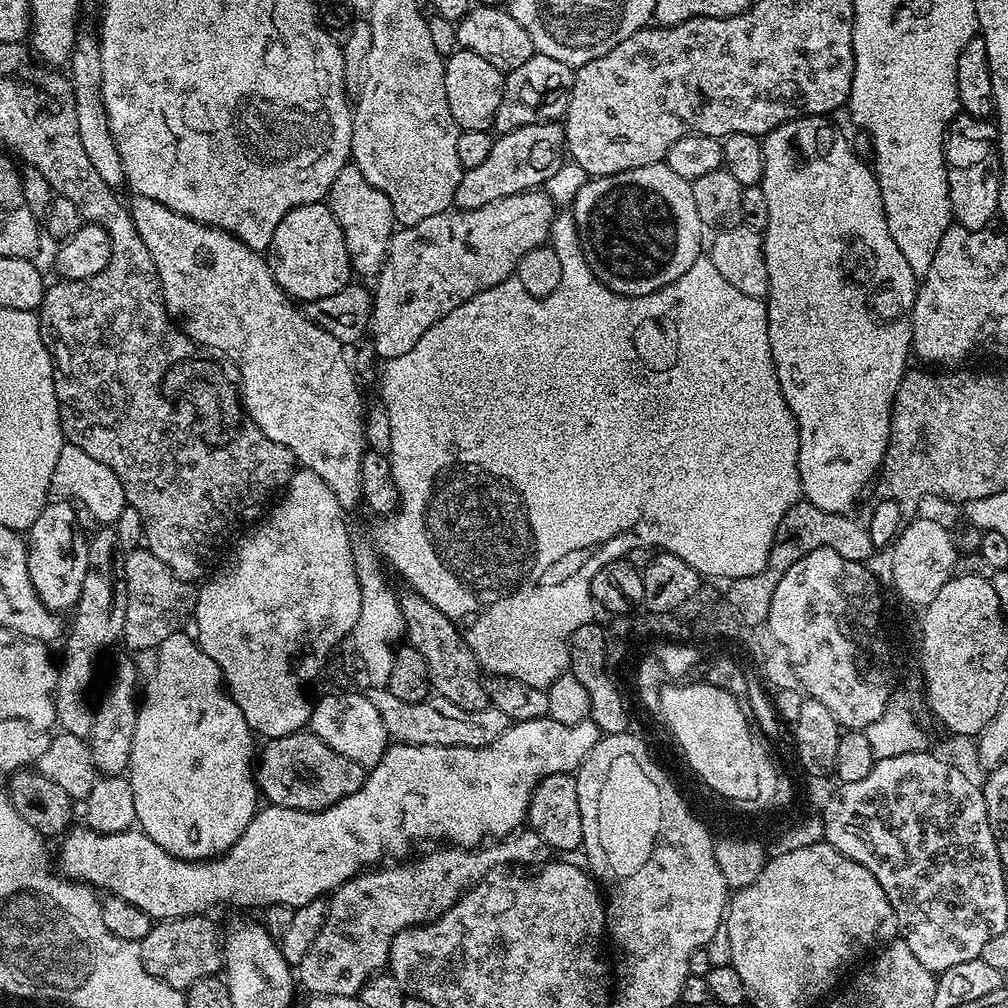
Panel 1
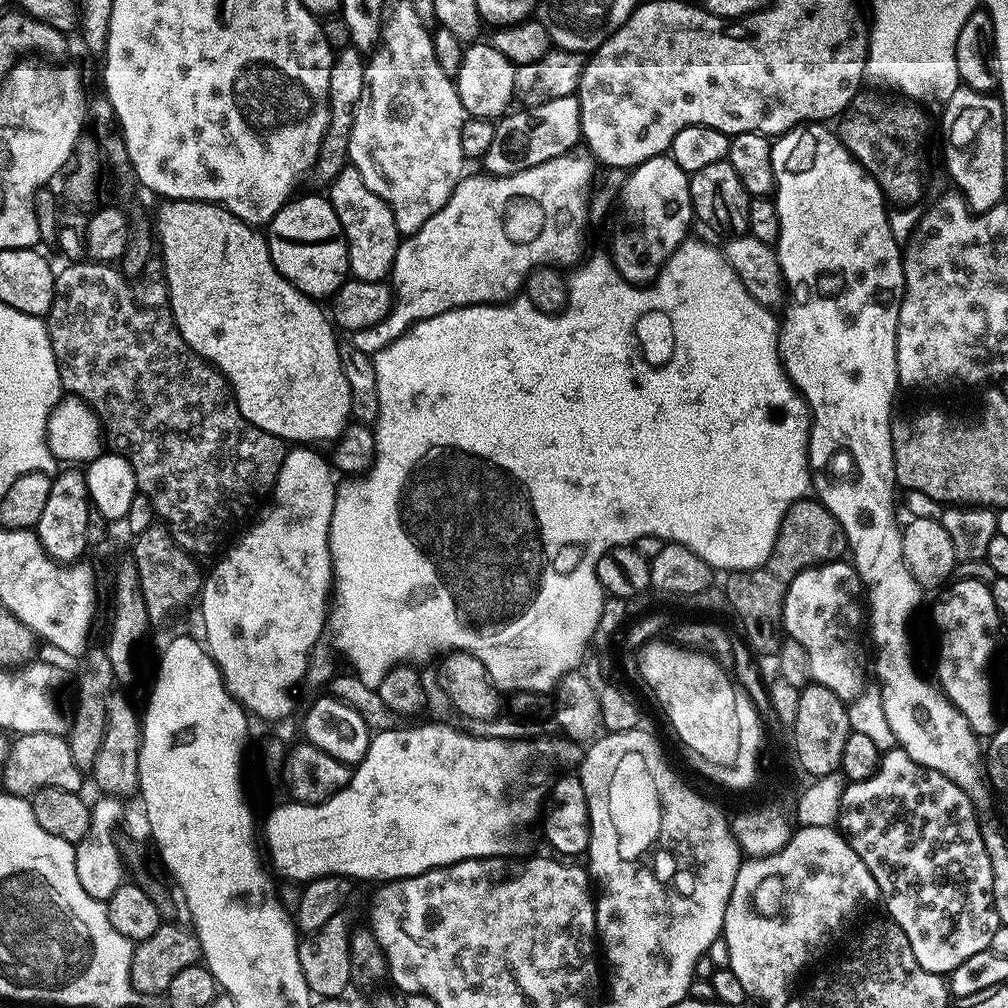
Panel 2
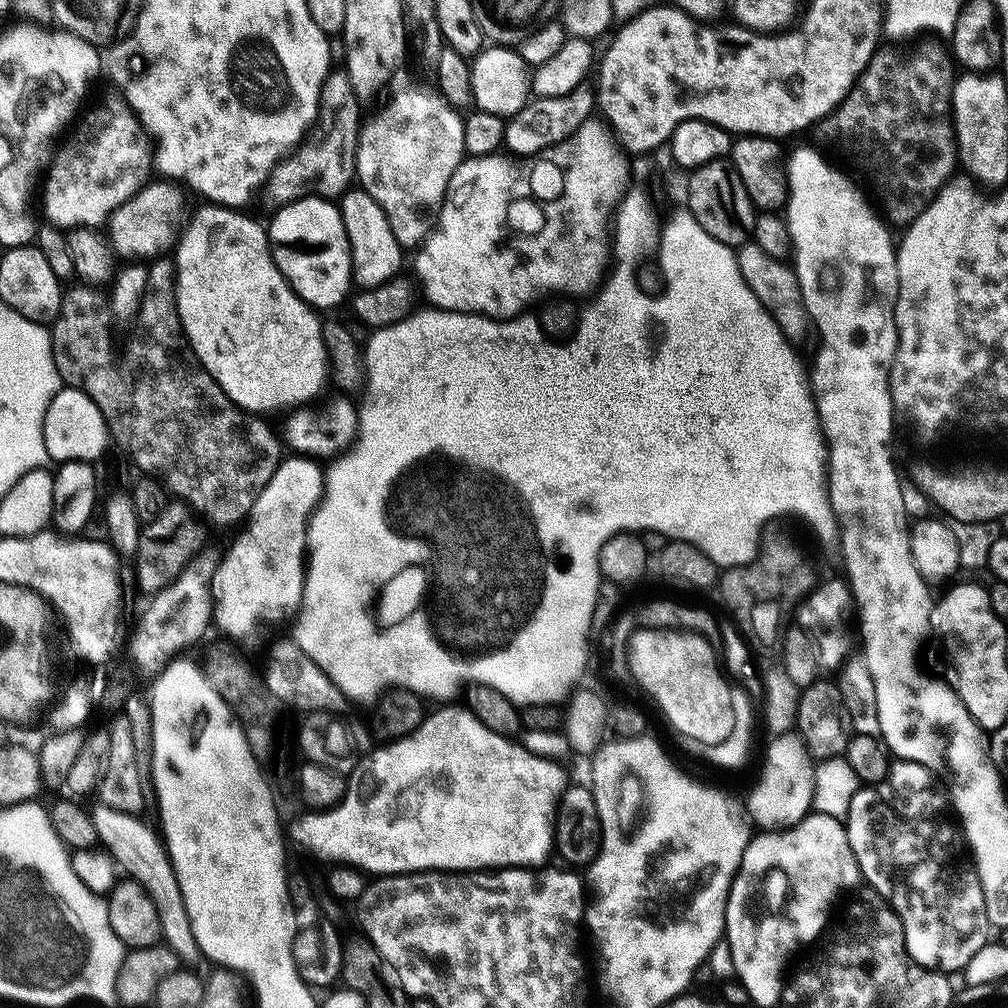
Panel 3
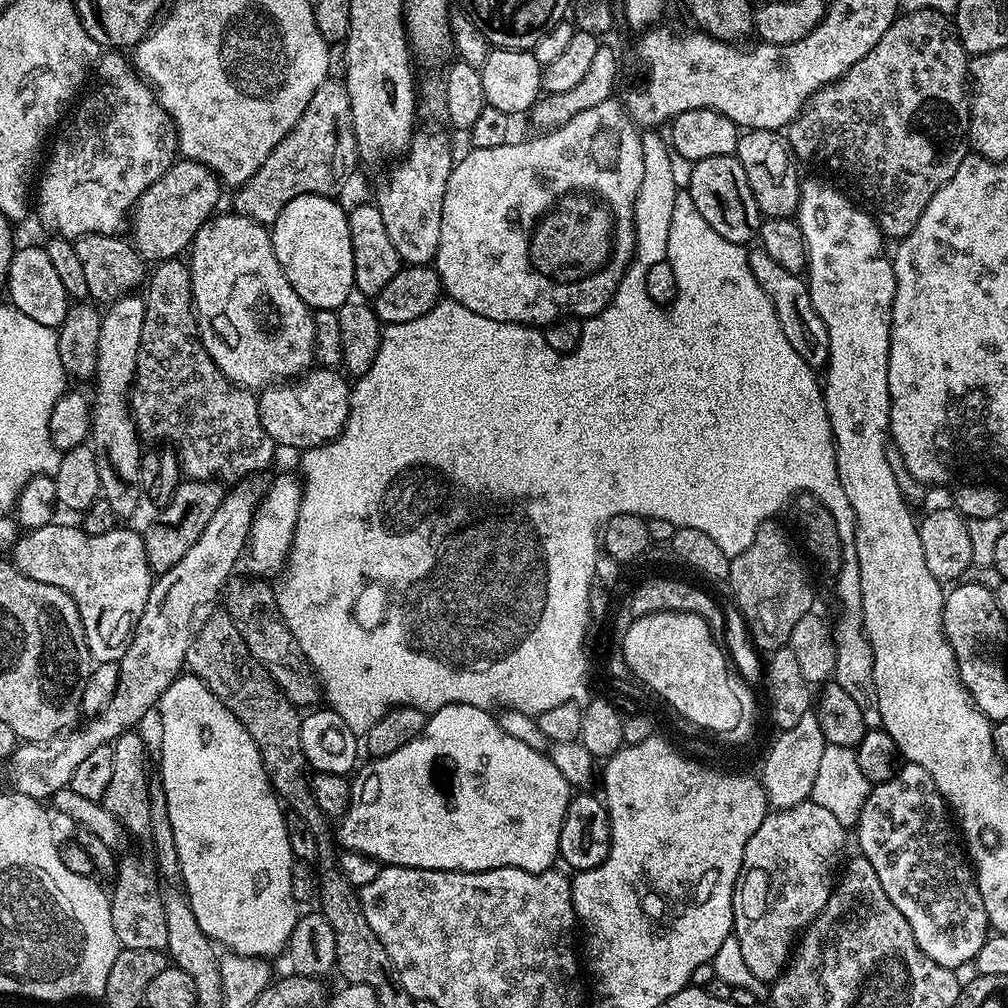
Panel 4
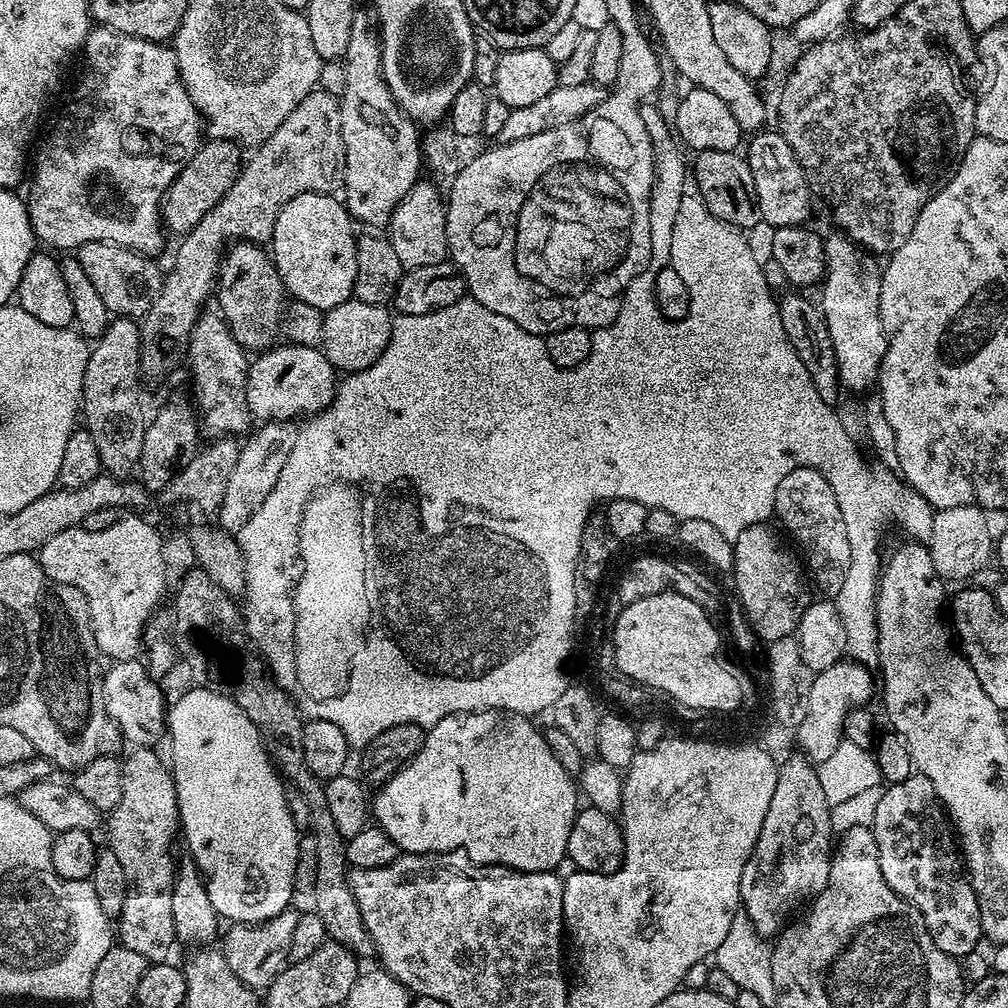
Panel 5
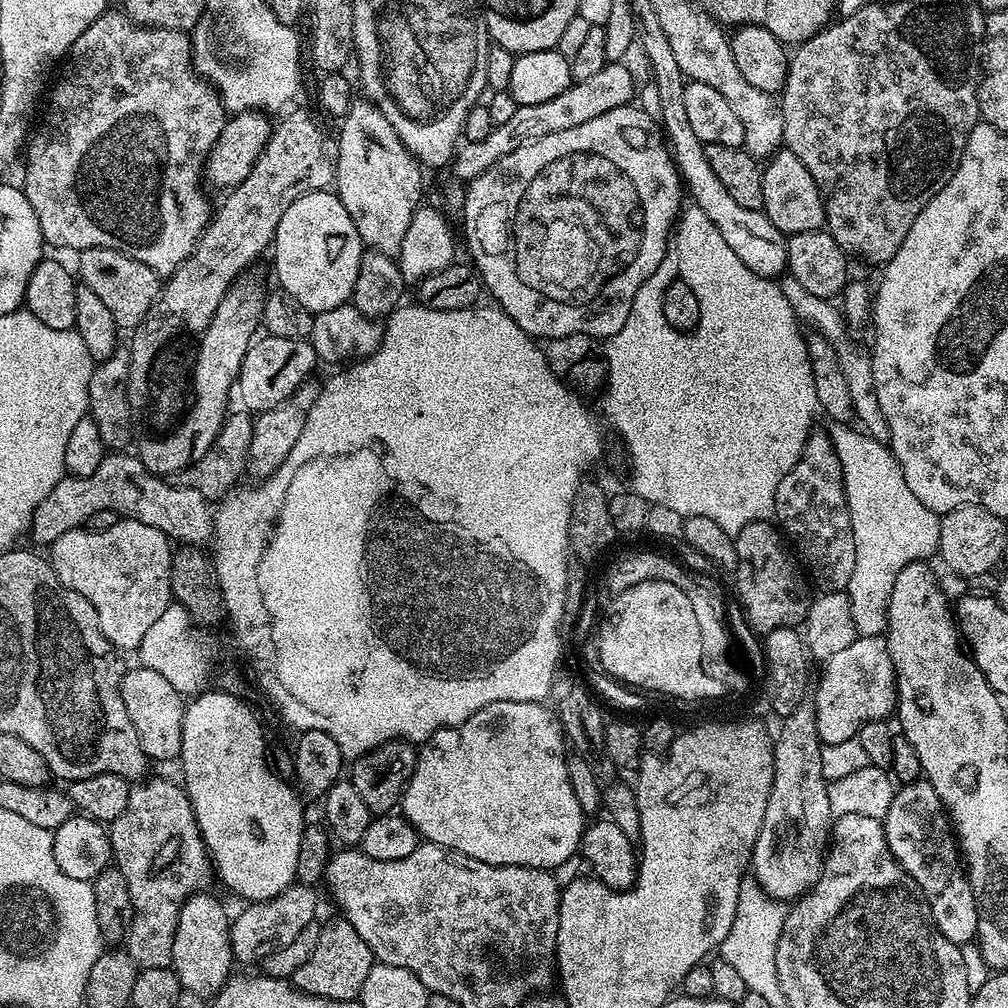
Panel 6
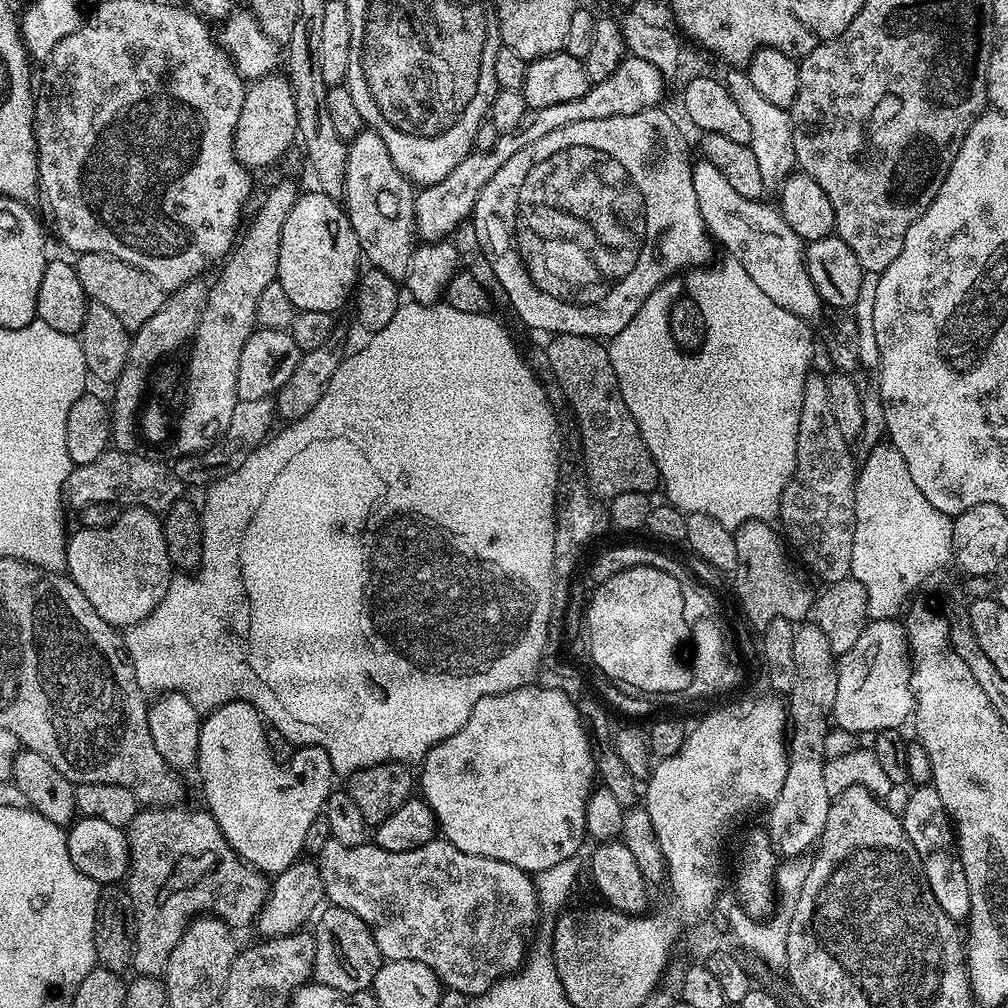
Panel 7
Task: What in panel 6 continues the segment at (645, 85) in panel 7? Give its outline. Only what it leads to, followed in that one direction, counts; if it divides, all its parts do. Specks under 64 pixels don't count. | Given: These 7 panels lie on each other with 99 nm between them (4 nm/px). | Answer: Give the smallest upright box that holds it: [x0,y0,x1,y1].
[450,62,637,182]

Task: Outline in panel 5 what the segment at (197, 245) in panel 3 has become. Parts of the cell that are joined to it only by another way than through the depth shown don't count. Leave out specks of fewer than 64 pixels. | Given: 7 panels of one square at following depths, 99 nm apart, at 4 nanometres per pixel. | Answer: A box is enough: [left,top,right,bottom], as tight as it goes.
[218,242,286,350]

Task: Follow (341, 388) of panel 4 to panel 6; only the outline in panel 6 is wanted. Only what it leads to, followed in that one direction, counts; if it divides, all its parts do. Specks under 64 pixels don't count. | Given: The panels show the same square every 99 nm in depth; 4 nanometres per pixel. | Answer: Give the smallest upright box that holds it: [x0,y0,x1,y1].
[238,334,318,414]

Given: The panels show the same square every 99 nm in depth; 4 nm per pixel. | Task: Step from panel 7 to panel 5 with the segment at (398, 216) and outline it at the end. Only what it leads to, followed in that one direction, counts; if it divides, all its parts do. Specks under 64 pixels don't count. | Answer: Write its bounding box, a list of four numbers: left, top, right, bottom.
[339,18,422,230]

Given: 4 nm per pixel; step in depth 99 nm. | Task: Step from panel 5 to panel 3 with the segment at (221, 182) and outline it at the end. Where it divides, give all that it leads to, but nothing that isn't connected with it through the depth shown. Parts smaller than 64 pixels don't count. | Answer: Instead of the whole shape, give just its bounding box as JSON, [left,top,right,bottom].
[106,183,186,262]

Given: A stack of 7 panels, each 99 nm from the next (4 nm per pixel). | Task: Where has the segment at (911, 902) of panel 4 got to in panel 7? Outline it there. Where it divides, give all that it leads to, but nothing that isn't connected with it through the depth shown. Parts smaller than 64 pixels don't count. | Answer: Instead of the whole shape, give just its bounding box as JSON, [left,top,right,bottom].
[902,786,970,921]

